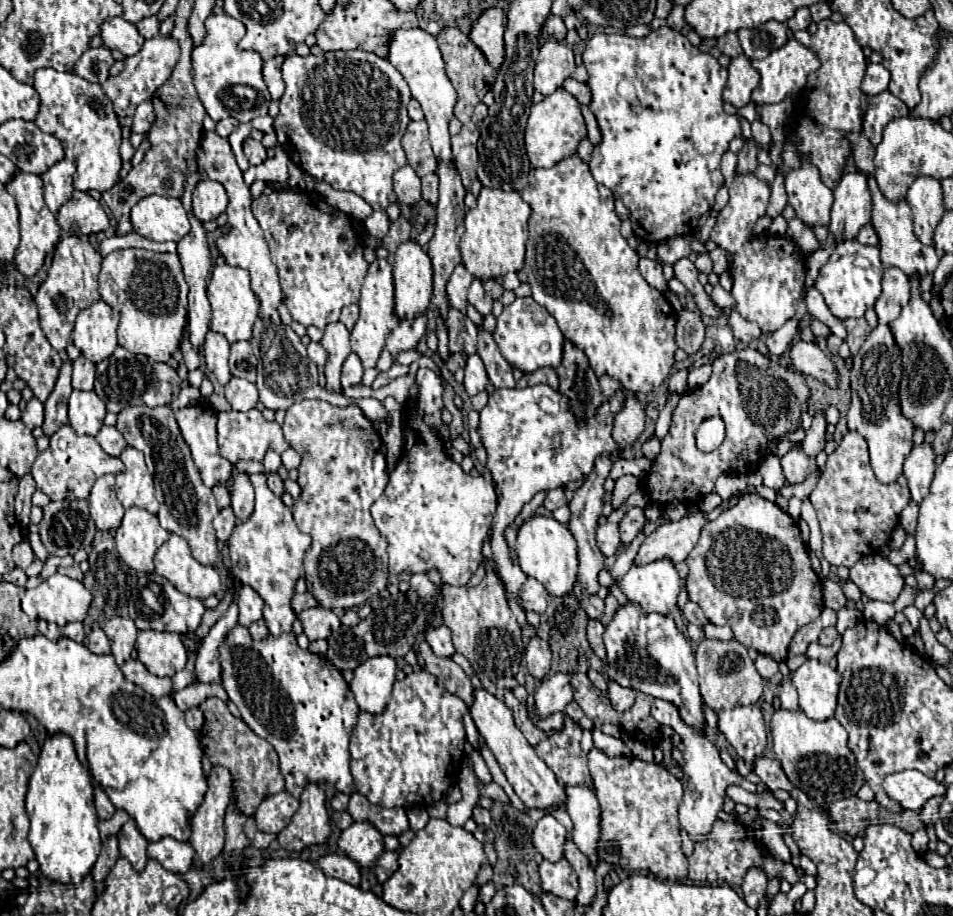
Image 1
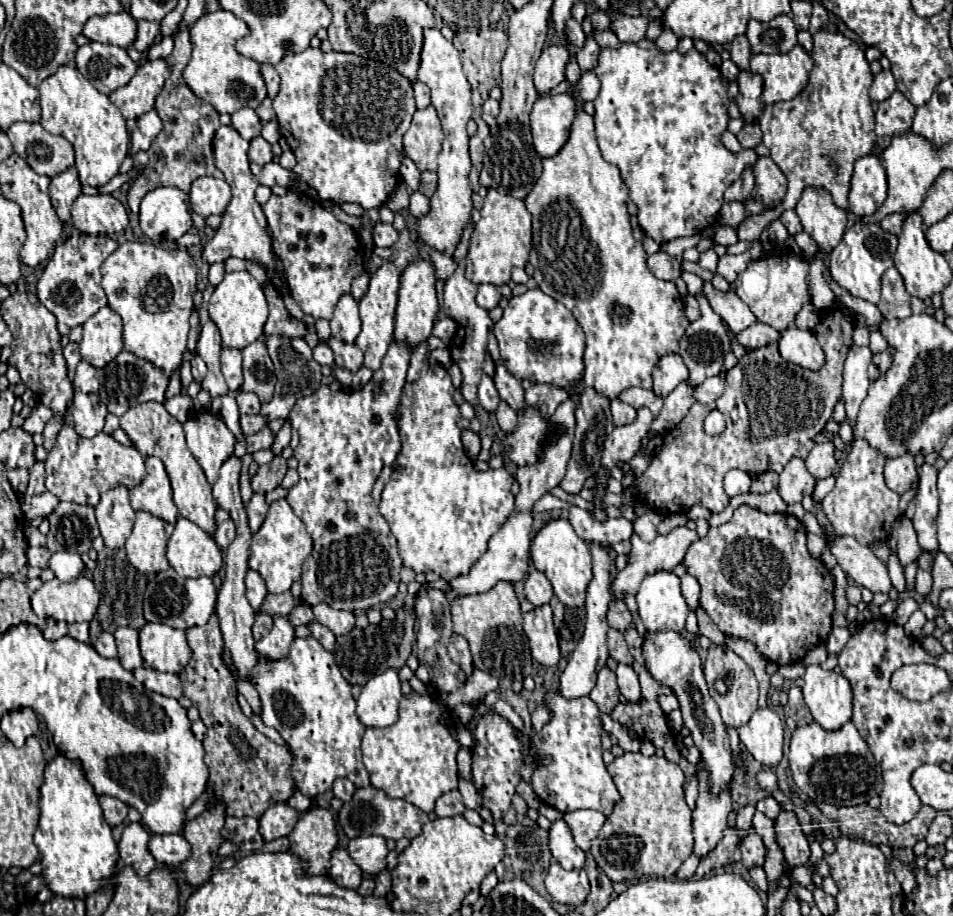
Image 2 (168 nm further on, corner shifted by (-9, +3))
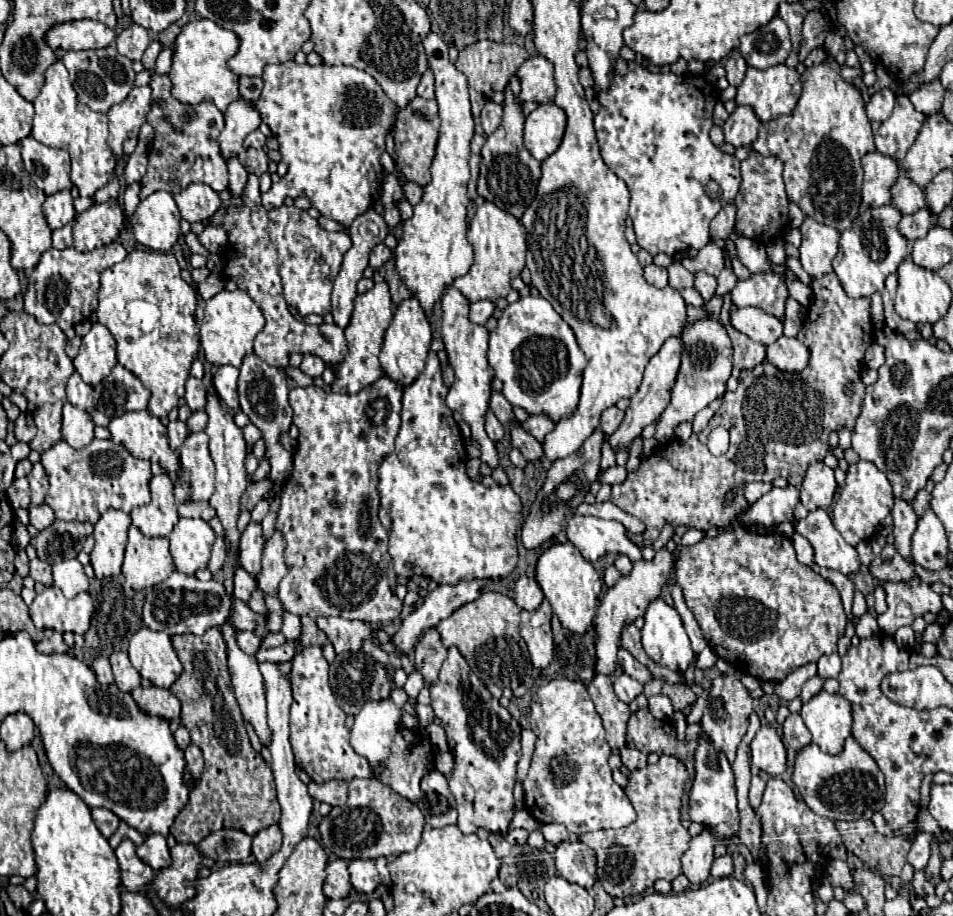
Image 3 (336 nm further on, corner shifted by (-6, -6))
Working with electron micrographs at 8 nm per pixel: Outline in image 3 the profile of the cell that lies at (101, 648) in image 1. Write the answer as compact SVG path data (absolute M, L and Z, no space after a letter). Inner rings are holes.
M99 656L95 662L93 662L93 672L97 676L97 680L101 684L113 684L113 672L111 672L111 664L109 664L109 658L103 658Z

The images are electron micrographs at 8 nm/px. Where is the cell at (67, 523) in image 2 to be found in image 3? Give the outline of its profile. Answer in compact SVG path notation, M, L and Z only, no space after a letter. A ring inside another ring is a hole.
M55 520L49 528L31 538L31 546L37 550L39 560L47 564L57 564L61 560L75 558L83 548L85 536L91 532L93 526L89 522Z

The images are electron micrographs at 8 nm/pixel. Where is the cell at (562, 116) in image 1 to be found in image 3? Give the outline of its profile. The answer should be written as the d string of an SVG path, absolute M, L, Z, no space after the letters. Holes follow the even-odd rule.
M539 104L525 118L525 148L533 158L543 162L559 148L565 132L565 120L565 112L555 104Z

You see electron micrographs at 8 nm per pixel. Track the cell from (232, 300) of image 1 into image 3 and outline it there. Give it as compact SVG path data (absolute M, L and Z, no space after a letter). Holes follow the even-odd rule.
M221 290L213 298L207 300L205 312L203 312L203 324L201 324L201 344L205 350L205 360L213 366L231 364L235 368L241 366L243 358L253 352L253 340L257 332L265 326L263 312L259 306L249 298L243 290Z

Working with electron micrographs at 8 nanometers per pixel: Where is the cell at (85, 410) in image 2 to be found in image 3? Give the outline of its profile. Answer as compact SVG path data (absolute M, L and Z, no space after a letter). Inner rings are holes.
M65 402L61 434L63 434L63 440L71 448L79 450L79 448L87 446L93 440L93 428L95 428L95 424L93 424L91 416L85 410Z

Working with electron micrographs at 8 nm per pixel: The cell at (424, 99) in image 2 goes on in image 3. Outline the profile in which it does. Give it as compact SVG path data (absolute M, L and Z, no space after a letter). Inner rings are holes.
M427 70L421 76L421 82L417 86L417 94L425 96L425 98L433 98L435 96L435 80L433 80L433 72L431 70Z

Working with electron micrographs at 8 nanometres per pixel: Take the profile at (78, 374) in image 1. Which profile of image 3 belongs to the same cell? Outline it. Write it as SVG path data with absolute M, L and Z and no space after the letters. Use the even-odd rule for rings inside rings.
M77 372L67 382L67 400L87 412L93 410L93 388L85 384Z

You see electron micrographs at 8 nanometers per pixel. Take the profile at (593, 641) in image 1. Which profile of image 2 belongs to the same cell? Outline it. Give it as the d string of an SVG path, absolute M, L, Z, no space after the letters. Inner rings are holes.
M610 629L606 641L608 641L610 657L612 657L614 661L618 661L618 663L626 663L626 665L632 663L632 655L630 655L630 651L628 651L628 647L626 647L626 641L624 641L624 635L622 635L620 631Z

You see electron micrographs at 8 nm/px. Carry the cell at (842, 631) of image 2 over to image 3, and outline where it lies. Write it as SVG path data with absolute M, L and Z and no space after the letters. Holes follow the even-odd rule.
M831 654L831 656L821 656L817 662L817 676L827 680L827 678L837 678L841 670L841 658L839 654Z

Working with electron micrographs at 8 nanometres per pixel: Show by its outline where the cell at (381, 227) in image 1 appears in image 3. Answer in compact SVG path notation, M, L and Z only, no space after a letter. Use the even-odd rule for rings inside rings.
M377 244L377 248L373 248L373 252L371 252L369 266L371 266L373 270L379 270L389 258L391 258L391 250L389 250L385 244Z

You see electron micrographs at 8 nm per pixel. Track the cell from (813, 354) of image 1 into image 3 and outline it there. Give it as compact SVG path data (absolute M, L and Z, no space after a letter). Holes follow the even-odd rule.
M781 336L767 346L767 360L779 370L799 372L809 364L809 350L797 338Z

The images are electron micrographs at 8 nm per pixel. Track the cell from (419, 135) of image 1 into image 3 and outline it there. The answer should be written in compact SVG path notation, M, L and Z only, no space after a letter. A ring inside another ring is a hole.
M415 96L399 114L395 120L395 154L397 154L397 166L405 180L411 180L419 186L427 186L431 180L431 162L435 156L435 144L439 136L439 114L437 114L437 102L425 100Z

